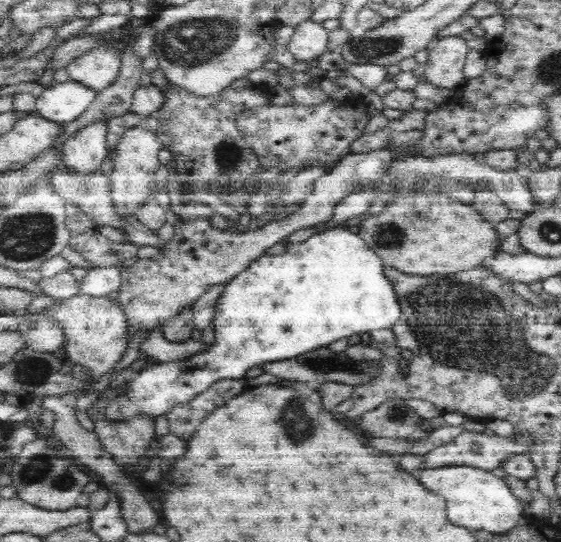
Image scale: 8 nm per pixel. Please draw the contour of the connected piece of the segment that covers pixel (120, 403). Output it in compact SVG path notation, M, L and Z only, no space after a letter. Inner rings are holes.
M331 227L328 230L320 232L320 234L316 234L316 236L310 236L308 240L302 243L291 244L282 254L277 254L276 256L270 256L268 254L260 255L254 262L251 262L250 266L244 272L237 274L232 280L224 283L224 290L222 290L218 299L220 299L220 302L217 302L218 312L216 312L216 320L214 320L214 326L216 326L216 342L210 348L206 346L205 351L200 351L196 355L190 356L190 358L164 363L158 362L158 366L152 365L138 372L136 378L126 384L124 390L102 409L102 415L104 415L106 420L109 420L109 423L127 423L128 420L135 419L136 415L150 415L153 419L160 415L166 416L166 414L172 412L174 407L188 404L190 400L195 399L204 390L208 390L212 384L218 383L220 379L242 379L242 374L246 375L246 372L252 366L260 366L266 362L275 362L276 360L290 360L290 358L296 358L296 356L300 356L304 352L310 352L314 348L328 347L335 340L346 338L346 336L349 338L350 336L354 336L354 334L362 334L362 332L370 333L370 330L376 330L376 328L390 328L390 326L394 326L394 324L403 319L402 311L395 295L394 285L383 273L379 256L366 244L366 241L358 232L351 228Z

